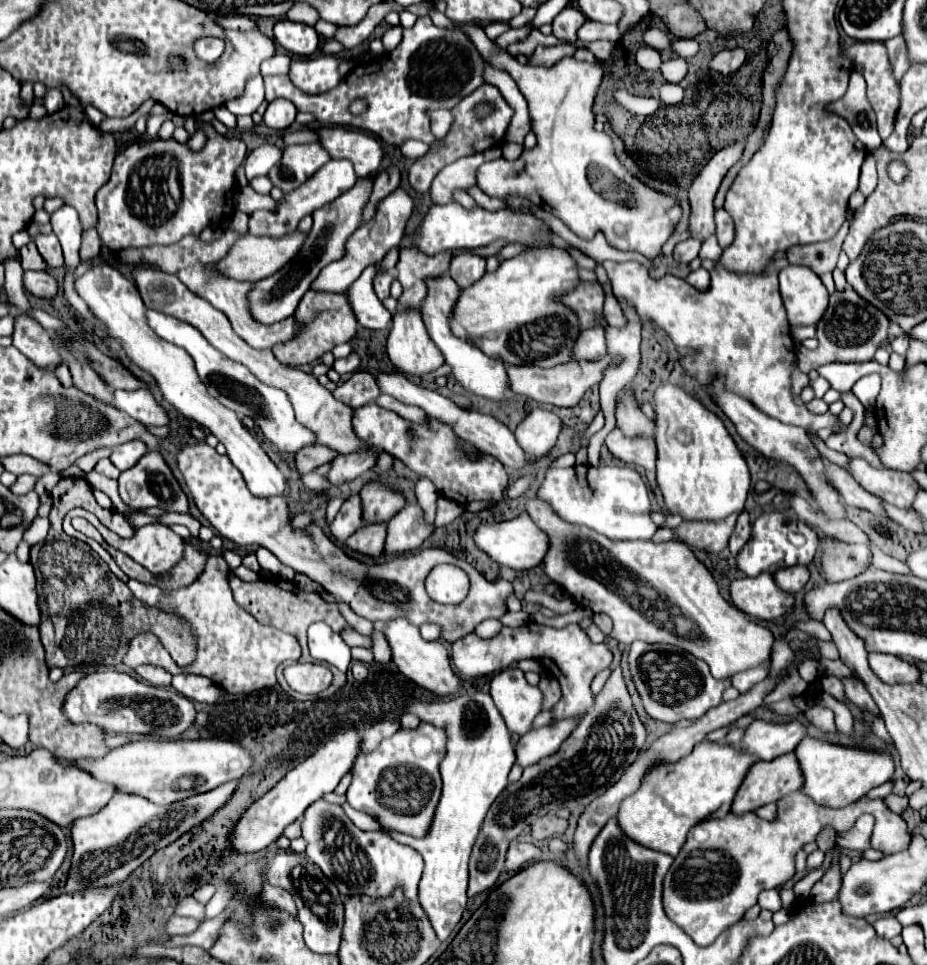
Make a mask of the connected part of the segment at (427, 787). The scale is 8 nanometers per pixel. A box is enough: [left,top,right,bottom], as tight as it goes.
[347,722,445,836]

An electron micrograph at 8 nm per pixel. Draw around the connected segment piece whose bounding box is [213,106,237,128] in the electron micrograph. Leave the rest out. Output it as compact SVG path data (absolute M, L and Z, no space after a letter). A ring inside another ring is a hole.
M225 106L215 108L215 110L213 110L213 114L215 114L215 118L217 118L217 120L221 120L227 128L235 128L235 126L237 126L237 124L235 124L235 116L233 116Z

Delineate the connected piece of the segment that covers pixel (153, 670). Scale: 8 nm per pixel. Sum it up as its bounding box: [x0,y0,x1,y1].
[135,664,171,686]

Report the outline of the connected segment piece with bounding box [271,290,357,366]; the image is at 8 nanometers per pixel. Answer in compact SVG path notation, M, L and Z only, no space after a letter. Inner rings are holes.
M307 290L305 296L301 298L293 318L301 324L297 334L289 342L283 342L283 344L277 344L277 346L271 348L275 358L285 366L311 364L311 362L319 360L331 348L335 348L337 344L349 342L355 336L355 330L357 330L357 320L353 318L353 312L349 308L345 294L329 294L329 292Z

